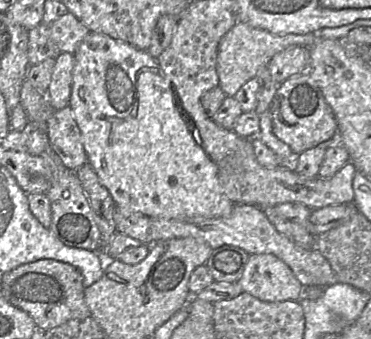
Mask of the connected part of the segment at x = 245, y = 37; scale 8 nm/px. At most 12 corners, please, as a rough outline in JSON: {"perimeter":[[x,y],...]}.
{"perimeter":[[237,22],[219,43],[218,86],[234,97],[277,53],[318,33]]}

